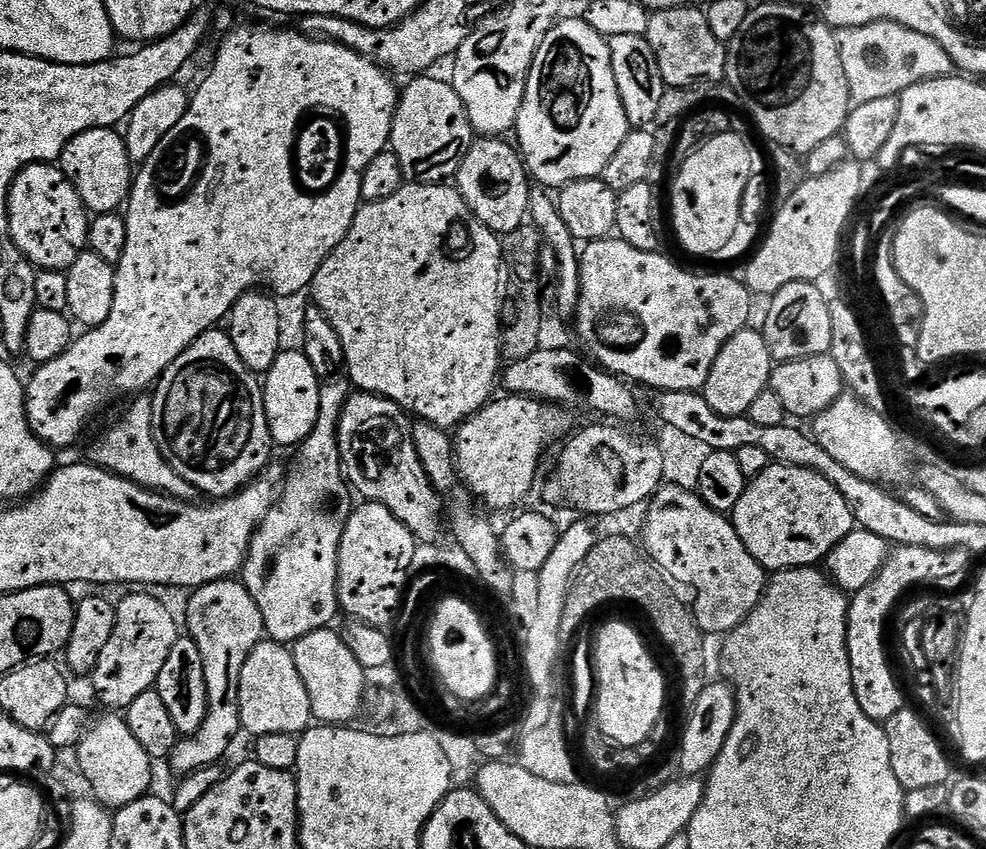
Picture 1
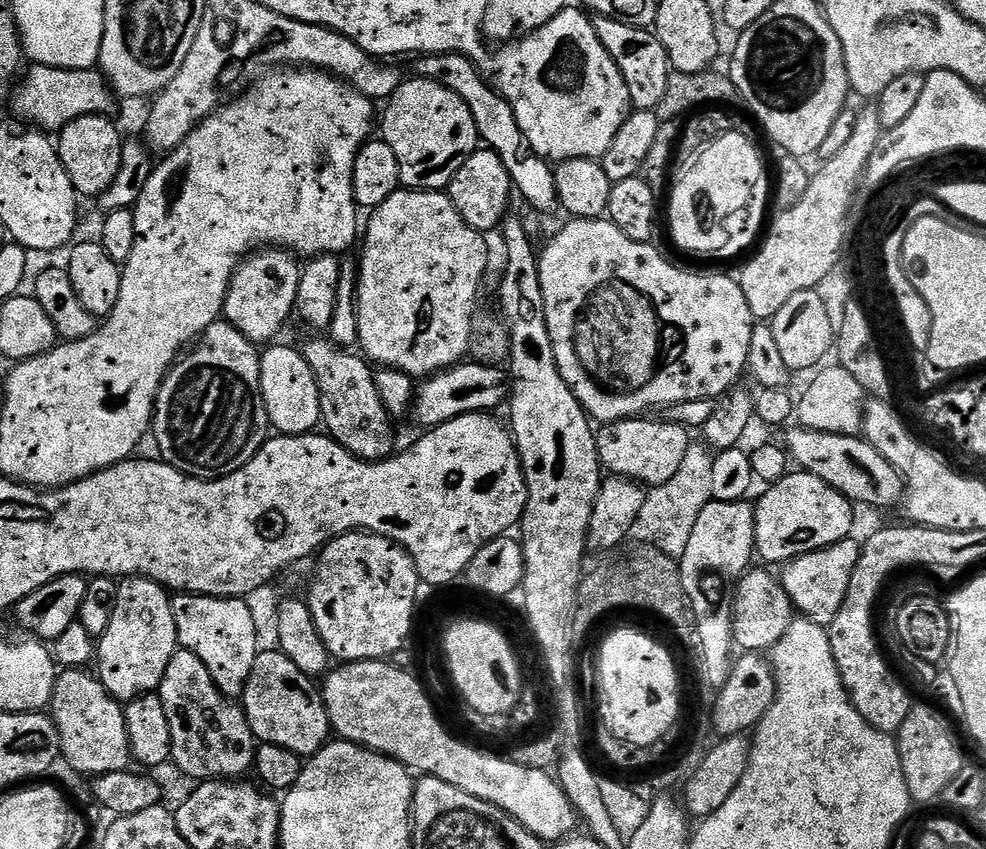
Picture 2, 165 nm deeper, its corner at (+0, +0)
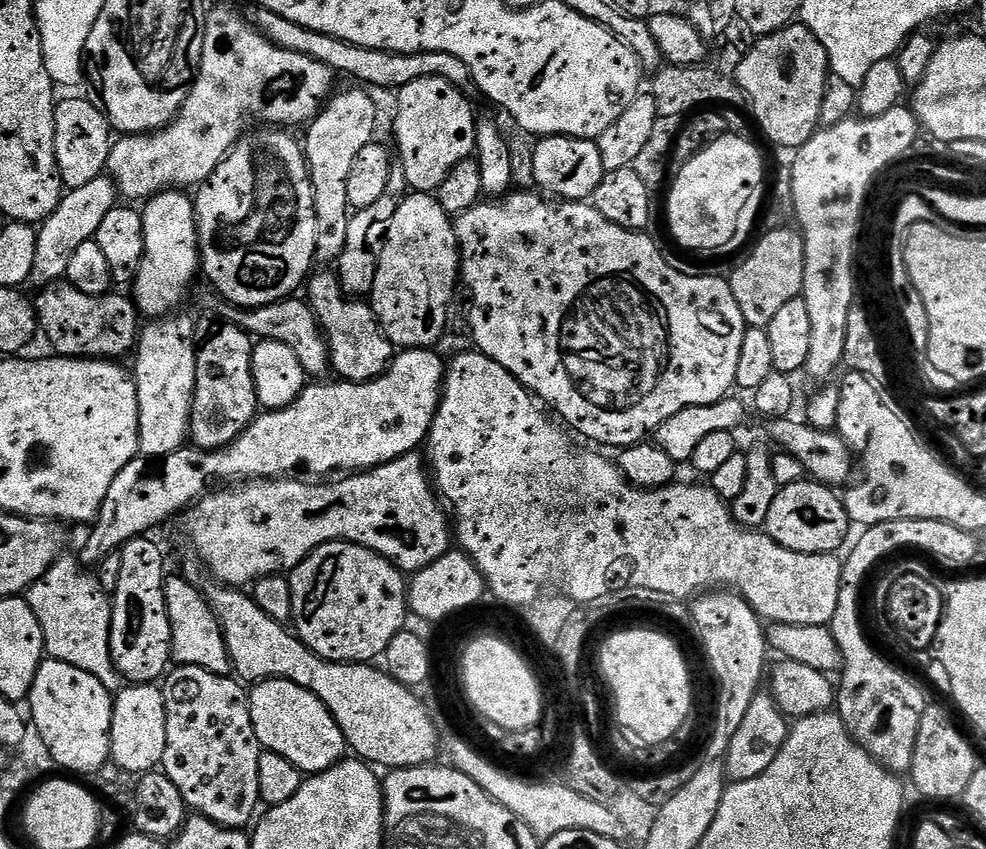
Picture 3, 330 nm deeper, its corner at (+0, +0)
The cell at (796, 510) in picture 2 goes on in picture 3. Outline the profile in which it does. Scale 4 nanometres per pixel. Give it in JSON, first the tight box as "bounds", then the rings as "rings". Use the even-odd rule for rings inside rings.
{"bounds":[763,478,850,554],"rings":[[[805,478],[790,486],[781,488],[770,506],[770,514],[766,514],[763,531],[775,544],[781,544],[786,550],[794,550],[802,554],[836,554],[844,548],[844,539],[848,536],[850,521],[848,512],[844,509],[844,501],[831,487],[826,484],[813,482]]]}

